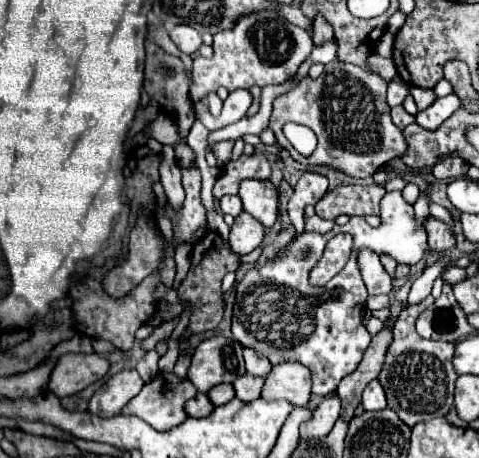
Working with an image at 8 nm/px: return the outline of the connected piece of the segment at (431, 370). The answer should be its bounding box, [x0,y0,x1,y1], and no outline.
[379,296,457,426]

